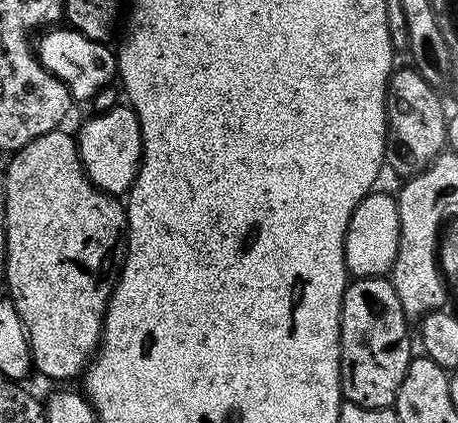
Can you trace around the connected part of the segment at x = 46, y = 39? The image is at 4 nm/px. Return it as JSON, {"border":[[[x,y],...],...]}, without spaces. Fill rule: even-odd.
{"border":[[[54,26],[37,37],[36,55],[39,63],[68,89],[75,101],[90,102],[100,89],[115,79],[118,71],[118,57],[110,46],[101,40],[88,38],[72,27]]]}

